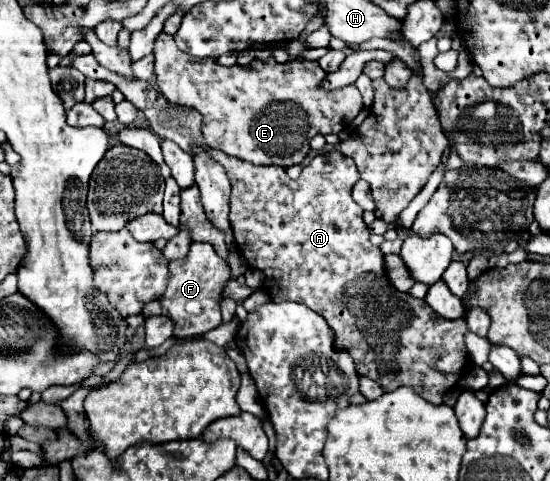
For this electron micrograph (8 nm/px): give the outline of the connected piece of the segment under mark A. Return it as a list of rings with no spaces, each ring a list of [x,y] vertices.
[[[82,55],[74,59],[74,67],[88,79],[114,83],[116,89],[122,91],[130,103],[134,103],[140,111],[144,111],[152,131],[160,139],[174,141],[176,145],[180,145],[180,149],[184,149],[190,155],[194,155],[192,145],[198,145],[204,153],[208,153],[214,161],[218,161],[226,169],[226,175],[232,183],[230,223],[234,229],[236,249],[242,253],[242,257],[248,261],[252,269],[258,269],[260,273],[264,273],[266,279],[270,279],[264,283],[264,289],[274,303],[296,301],[320,313],[336,333],[336,347],[344,347],[346,351],[350,351],[358,367],[358,373],[362,377],[370,377],[376,383],[380,383],[384,391],[394,391],[406,385],[416,389],[416,393],[426,401],[430,401],[432,405],[444,403],[446,391],[456,387],[468,369],[468,351],[464,343],[466,321],[464,319],[446,321],[444,317],[438,317],[438,313],[434,313],[434,309],[424,299],[414,299],[410,293],[394,289],[394,285],[386,275],[384,253],[370,243],[368,227],[362,221],[364,211],[354,203],[350,195],[352,185],[360,179],[358,169],[354,161],[350,161],[350,157],[342,155],[340,151],[326,151],[324,155],[314,157],[310,165],[302,169],[298,179],[290,179],[286,175],[286,169],[278,165],[256,167],[250,165],[248,161],[210,149],[202,137],[204,117],[196,109],[166,101],[166,97],[162,97],[162,93],[158,93],[150,83],[148,83],[148,101],[142,101],[146,85],[140,79],[122,77],[98,65],[98,61],[94,61],[92,55]]]

